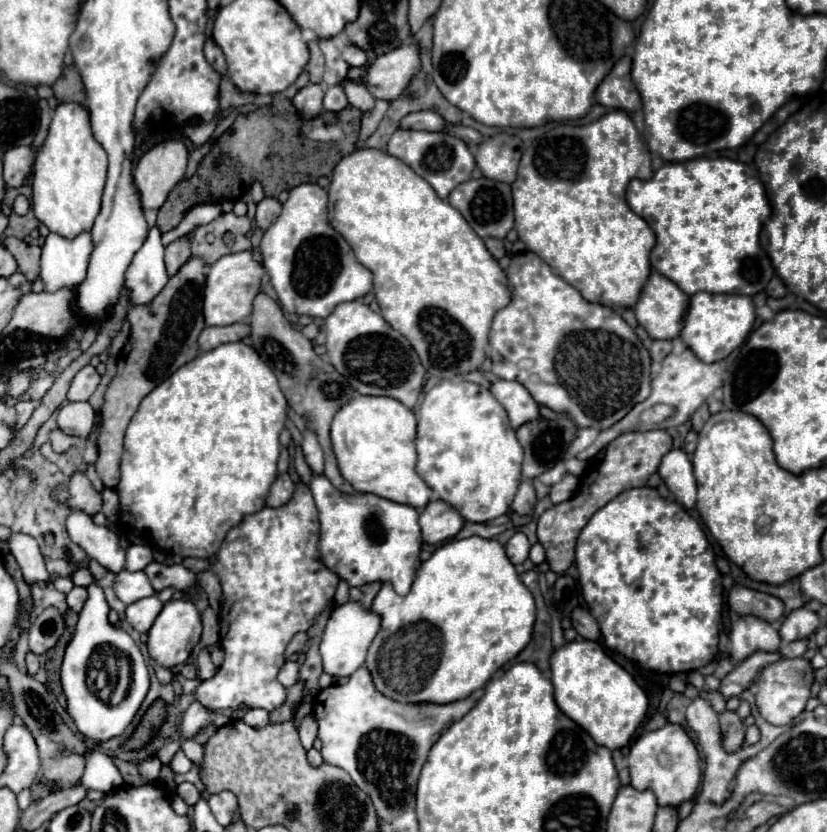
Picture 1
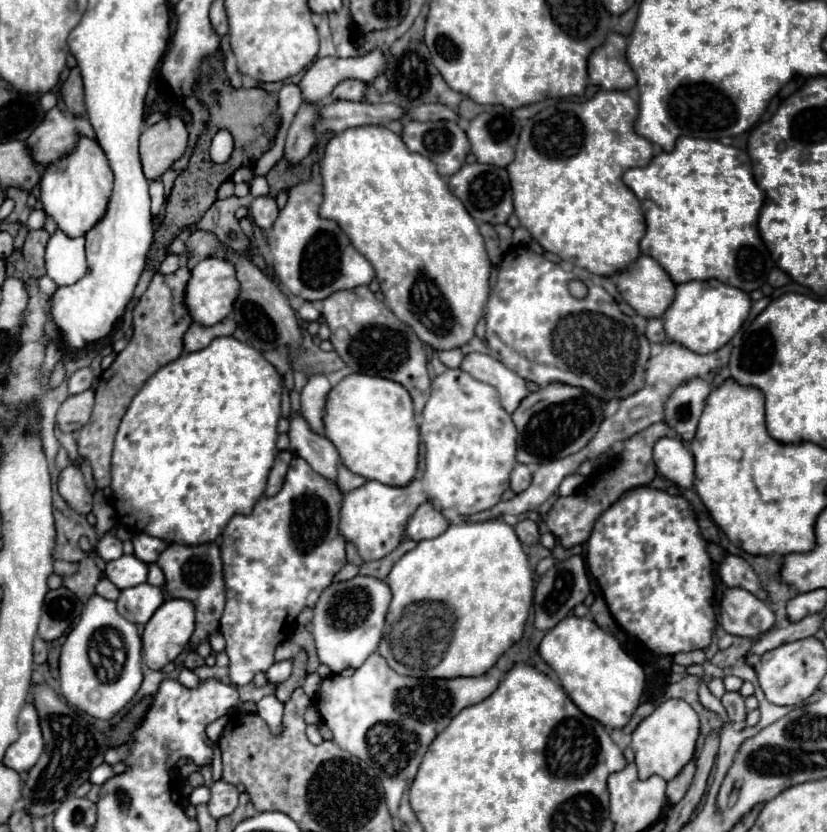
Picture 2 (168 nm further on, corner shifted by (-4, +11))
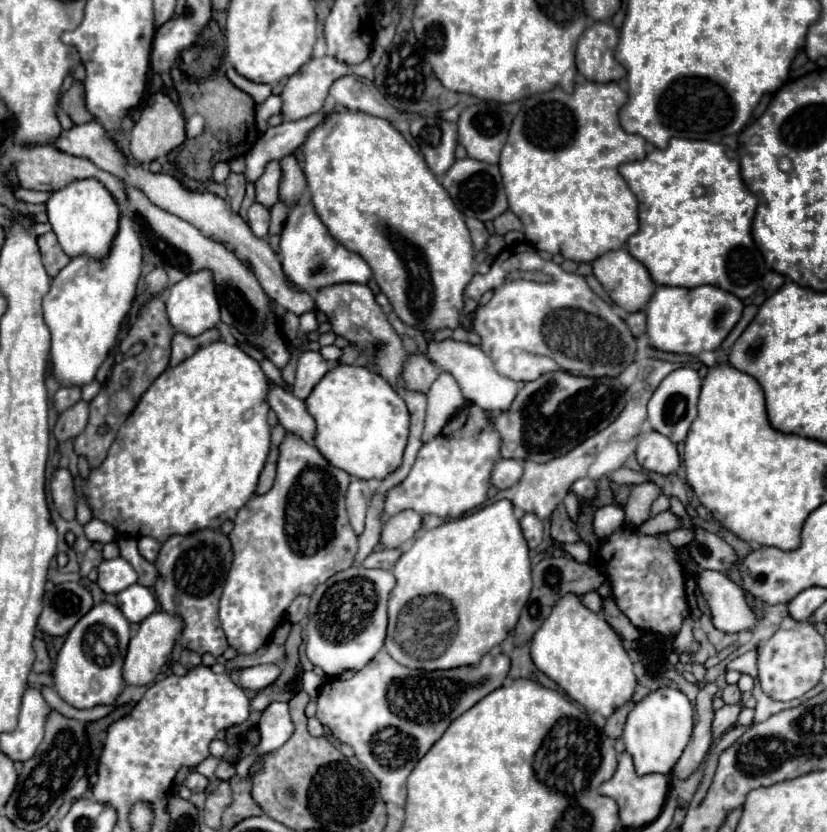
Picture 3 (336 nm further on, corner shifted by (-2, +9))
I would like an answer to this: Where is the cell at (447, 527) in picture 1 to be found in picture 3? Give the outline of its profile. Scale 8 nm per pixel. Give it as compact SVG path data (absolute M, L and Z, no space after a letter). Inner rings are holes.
M410 509L400 511L400 513L392 515L388 521L384 521L380 545L386 549L400 547L414 537L414 533L420 529L420 525L422 525L422 517L416 511L410 511Z

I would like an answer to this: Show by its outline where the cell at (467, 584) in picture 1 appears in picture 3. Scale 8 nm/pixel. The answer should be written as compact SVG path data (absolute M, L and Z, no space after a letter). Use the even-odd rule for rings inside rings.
M500 499L498 503L486 505L476 513L428 529L422 537L414 539L408 551L404 551L394 565L398 583L392 589L388 603L390 623L384 645L386 651L400 665L426 671L478 663L482 655L502 643L510 629L518 623L532 589L530 564L526 539L508 499Z

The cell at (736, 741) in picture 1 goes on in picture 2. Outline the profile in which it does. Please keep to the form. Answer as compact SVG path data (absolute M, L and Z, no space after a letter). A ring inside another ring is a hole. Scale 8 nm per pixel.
M724 693L722 705L724 705L724 709L726 709L732 723L742 723L746 719L744 697L740 693Z

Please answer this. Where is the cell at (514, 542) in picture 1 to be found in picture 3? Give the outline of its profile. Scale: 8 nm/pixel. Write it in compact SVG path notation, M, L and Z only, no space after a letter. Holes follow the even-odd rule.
M526 513L526 515L520 519L520 525L522 525L524 537L526 537L526 541L528 541L528 547L530 547L530 549L536 549L536 547L542 543L544 521L538 519L538 515L534 515L534 513Z

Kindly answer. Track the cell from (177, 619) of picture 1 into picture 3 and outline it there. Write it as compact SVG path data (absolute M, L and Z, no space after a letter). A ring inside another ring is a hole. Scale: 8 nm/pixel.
M156 611L148 619L144 619L140 623L138 633L130 639L130 645L128 645L128 653L126 653L124 667L122 667L124 683L126 685L150 685L158 677L162 665L170 661L170 653L172 653L172 647L178 635L180 635L180 619L176 619L176 615L164 615L164 611Z

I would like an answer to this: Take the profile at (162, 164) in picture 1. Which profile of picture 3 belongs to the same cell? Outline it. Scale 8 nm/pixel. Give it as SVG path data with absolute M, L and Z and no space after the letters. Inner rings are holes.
M156 93L150 99L150 103L142 109L138 121L134 123L134 127L130 131L130 153L132 153L132 157L138 163L148 165L150 161L154 161L158 157L168 155L184 139L186 139L186 133L184 133L184 115L182 115L180 107L166 93Z

